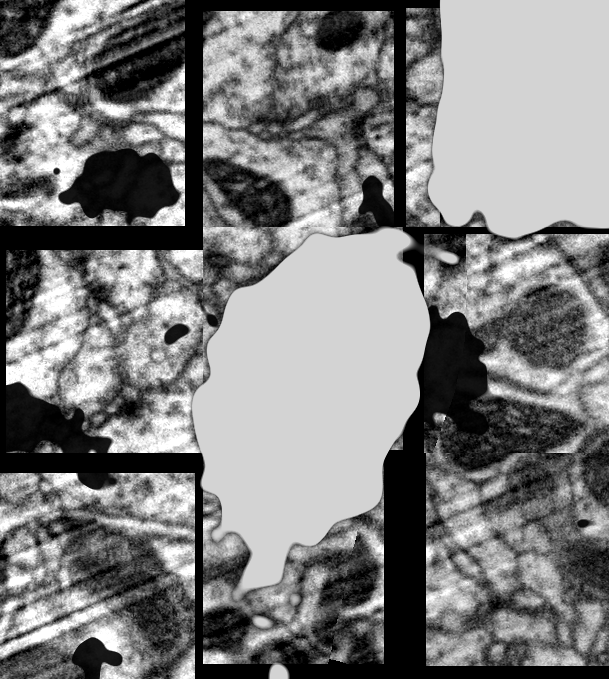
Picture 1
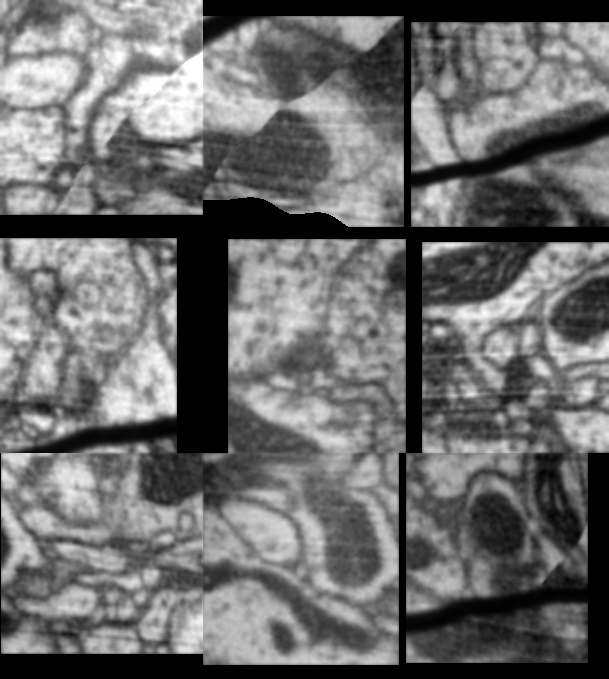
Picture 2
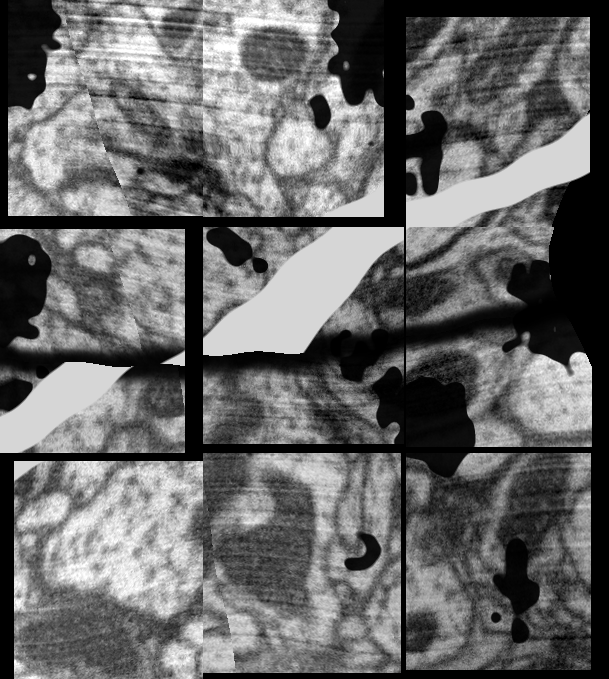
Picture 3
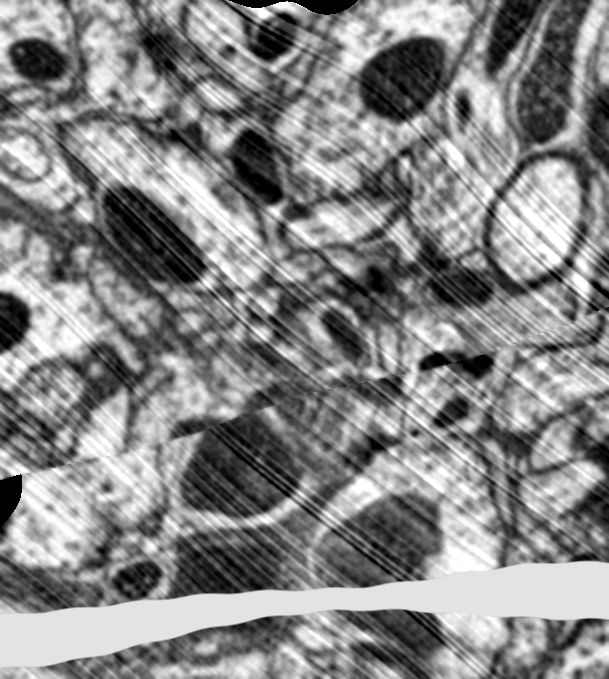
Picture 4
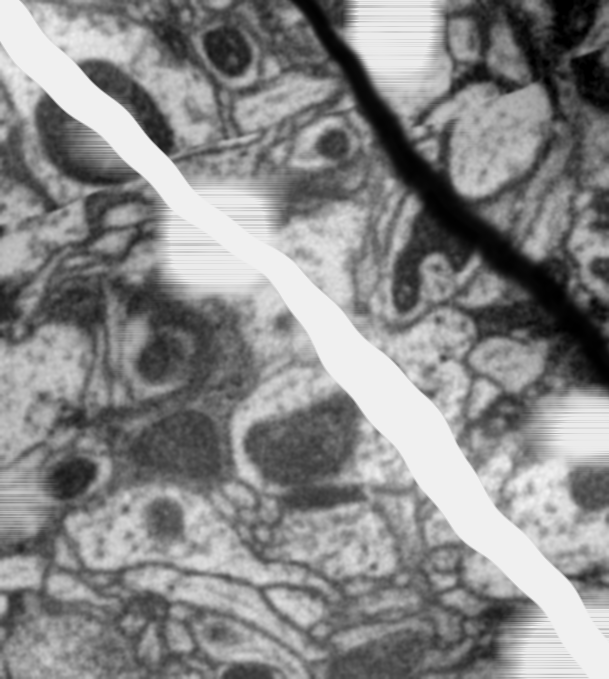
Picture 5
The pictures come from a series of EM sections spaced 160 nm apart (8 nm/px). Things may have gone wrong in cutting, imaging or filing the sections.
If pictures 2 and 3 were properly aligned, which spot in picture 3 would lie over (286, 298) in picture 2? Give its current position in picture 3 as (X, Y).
(176, 96)

